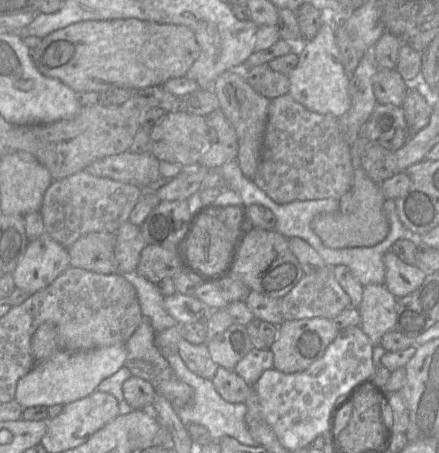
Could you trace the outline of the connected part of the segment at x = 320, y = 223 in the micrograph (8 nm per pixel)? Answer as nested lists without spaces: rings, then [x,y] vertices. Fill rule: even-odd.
[[[360,135],[351,145],[353,183],[351,188],[339,199],[339,210],[335,213],[317,215],[311,227],[322,243],[332,249],[352,247],[372,247],[382,242],[390,231],[390,224],[383,205],[385,198],[380,185],[372,181],[362,168],[363,151],[371,143]]]

